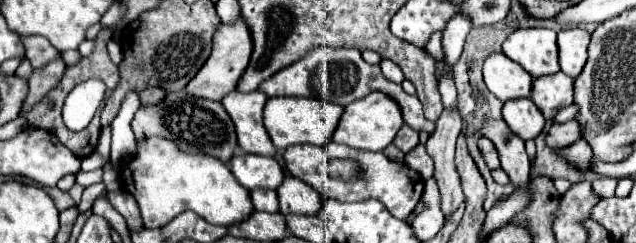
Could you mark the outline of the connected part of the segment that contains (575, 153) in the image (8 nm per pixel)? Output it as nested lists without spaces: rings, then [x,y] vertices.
[[[578,140],[570,148],[562,148],[558,154],[562,154],[566,160],[570,160],[572,164],[576,164],[582,170],[588,170],[588,164],[592,162],[592,156],[594,156],[590,152],[590,146],[584,140]]]

